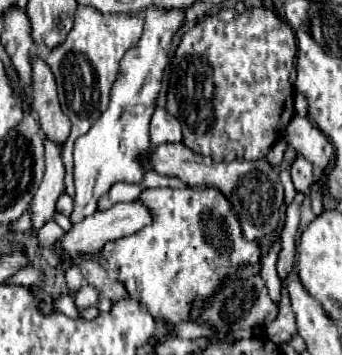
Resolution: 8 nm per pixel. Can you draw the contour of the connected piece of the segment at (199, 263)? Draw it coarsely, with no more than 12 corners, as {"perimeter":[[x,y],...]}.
{"perimeter":[[147,189],[103,255],[155,321],[261,257],[217,189]]}

